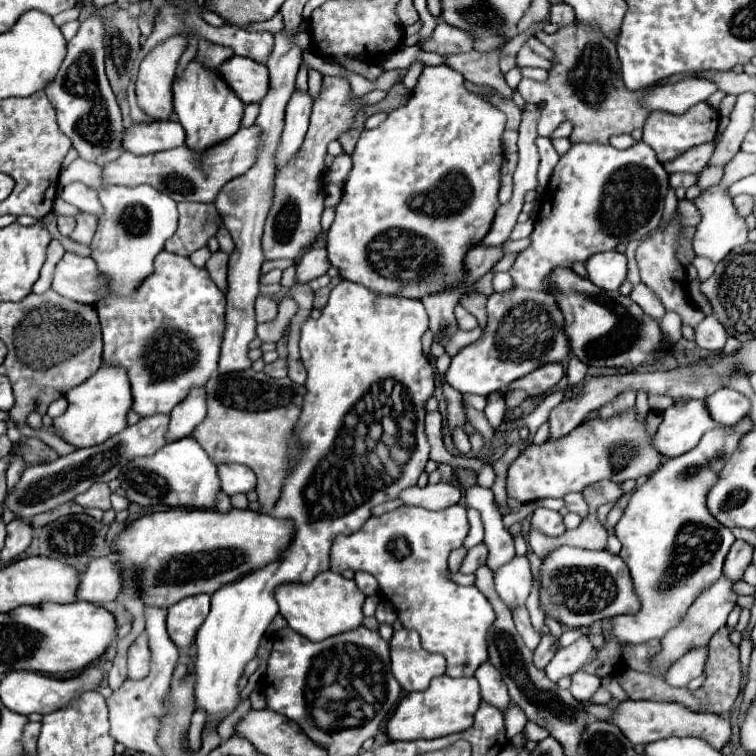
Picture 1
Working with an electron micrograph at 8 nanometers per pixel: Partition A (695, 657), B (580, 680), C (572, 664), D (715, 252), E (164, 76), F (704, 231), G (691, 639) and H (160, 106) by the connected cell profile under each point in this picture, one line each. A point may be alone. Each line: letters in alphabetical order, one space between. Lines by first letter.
A
B
C
D F
E H
G

